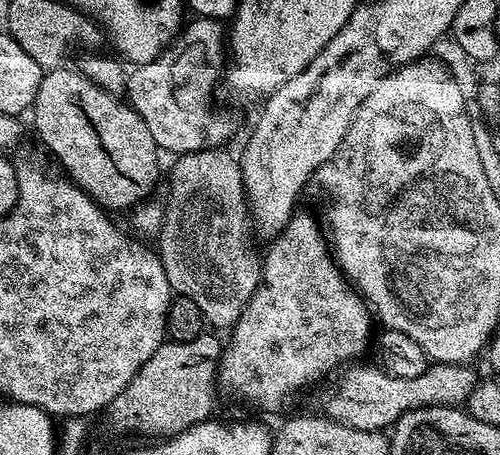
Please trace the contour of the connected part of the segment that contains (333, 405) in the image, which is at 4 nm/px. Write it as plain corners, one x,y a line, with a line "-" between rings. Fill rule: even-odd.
431,362
426,371
420,373
420,377
388,375
378,365
354,366
358,365
347,366
337,376
339,379
335,381
326,399
324,411
335,423
352,425
365,431
385,432
405,411
417,407
453,407
465,404
475,385
480,382
480,375
473,371
473,366
460,363

